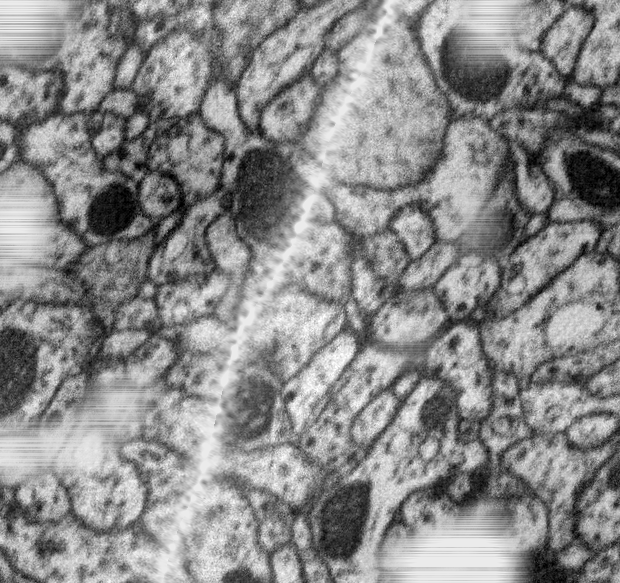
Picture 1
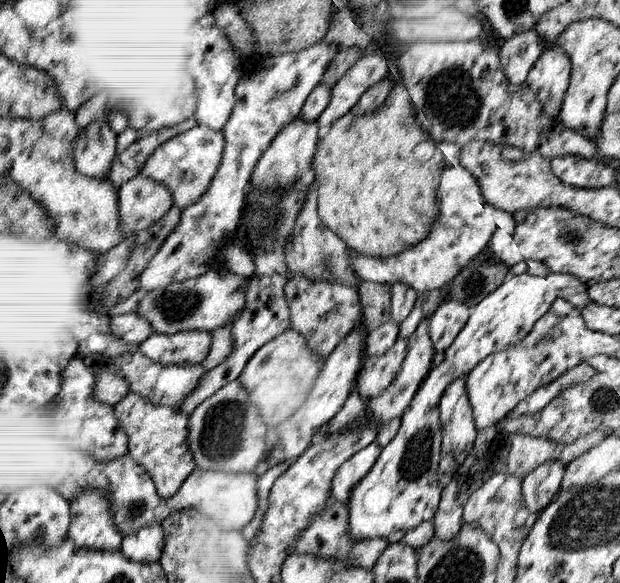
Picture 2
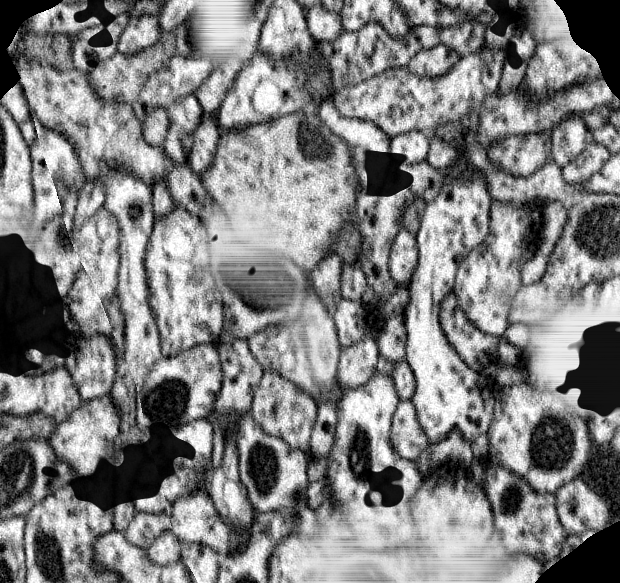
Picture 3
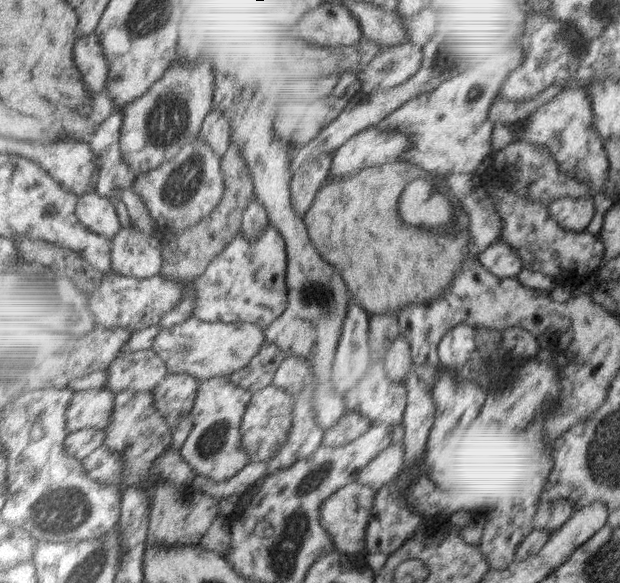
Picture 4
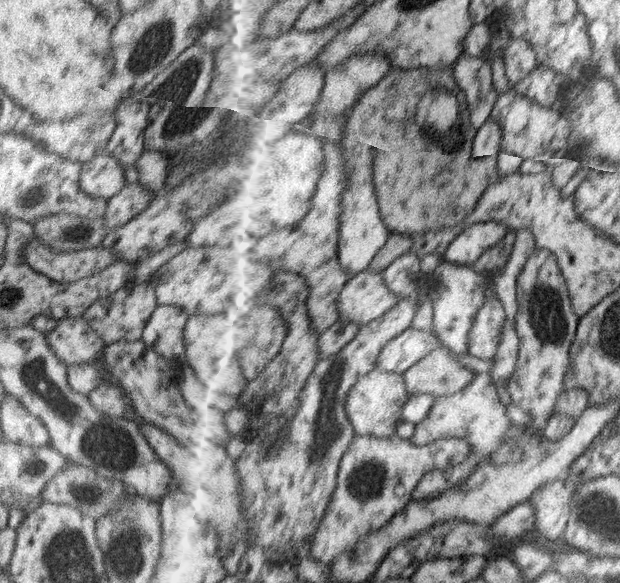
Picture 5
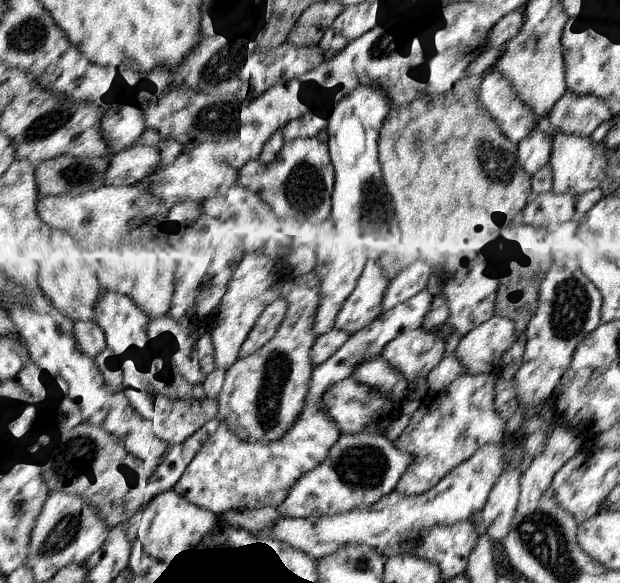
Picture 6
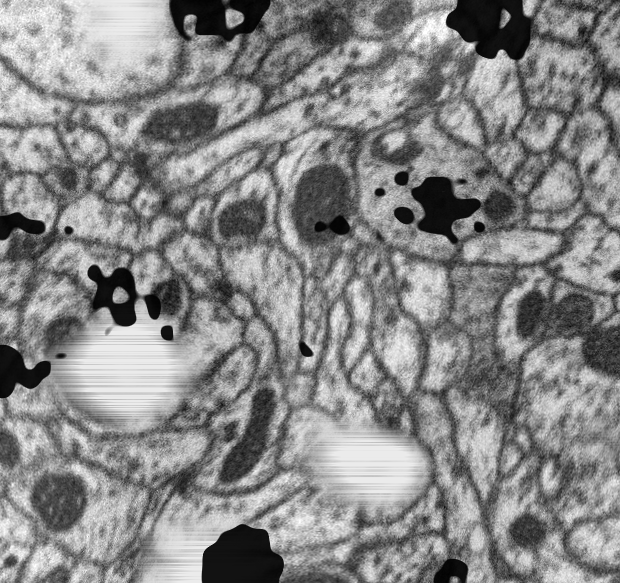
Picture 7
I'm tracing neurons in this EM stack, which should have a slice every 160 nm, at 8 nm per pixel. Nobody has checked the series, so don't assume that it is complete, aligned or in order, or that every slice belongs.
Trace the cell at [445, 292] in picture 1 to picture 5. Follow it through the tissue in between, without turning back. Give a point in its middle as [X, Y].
[467, 248]

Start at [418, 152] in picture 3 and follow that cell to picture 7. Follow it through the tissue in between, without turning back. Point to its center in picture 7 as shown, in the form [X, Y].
[507, 157]

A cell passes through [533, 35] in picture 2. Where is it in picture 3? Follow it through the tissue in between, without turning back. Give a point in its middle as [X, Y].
[325, 26]

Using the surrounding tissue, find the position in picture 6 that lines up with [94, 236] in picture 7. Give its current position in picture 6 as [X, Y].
[104, 239]

